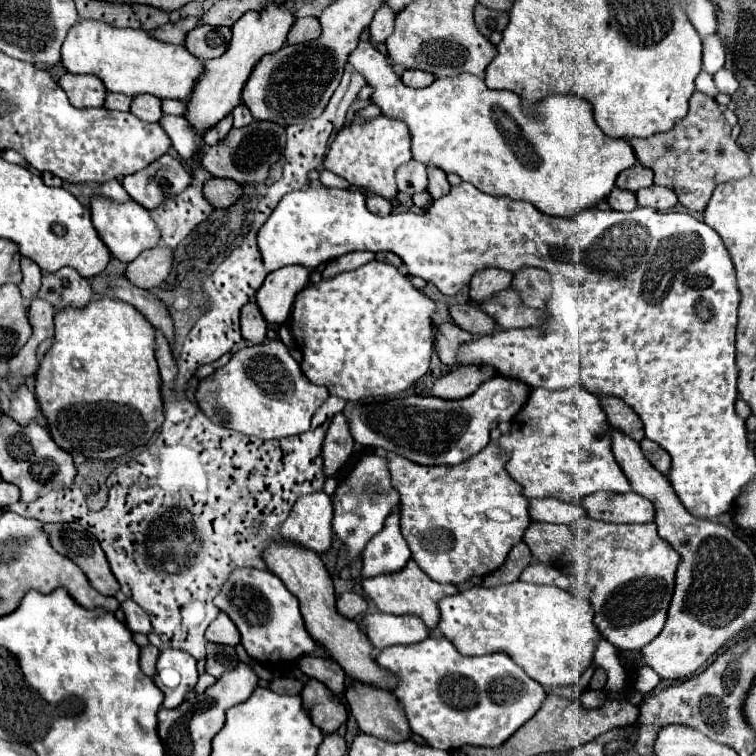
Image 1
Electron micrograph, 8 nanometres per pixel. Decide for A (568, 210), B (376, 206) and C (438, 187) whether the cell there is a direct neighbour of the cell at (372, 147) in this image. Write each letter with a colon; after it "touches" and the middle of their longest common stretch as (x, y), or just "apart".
A: touches (408, 129)
B: touches (382, 196)
C: apart

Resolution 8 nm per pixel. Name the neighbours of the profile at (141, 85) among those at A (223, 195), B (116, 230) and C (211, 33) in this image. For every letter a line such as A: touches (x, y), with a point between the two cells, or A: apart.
A: apart
B: apart
C: touches (192, 54)

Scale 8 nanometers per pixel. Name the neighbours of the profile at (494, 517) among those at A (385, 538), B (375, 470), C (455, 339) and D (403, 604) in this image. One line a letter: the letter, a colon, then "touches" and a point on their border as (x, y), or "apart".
A: touches (402, 534)
B: touches (391, 480)
C: apart
D: touches (430, 577)

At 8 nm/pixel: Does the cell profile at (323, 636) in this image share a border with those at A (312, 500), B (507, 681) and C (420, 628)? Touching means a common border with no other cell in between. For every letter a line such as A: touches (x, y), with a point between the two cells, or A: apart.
A: touches (301, 546)
B: touches (386, 670)
C: touches (367, 638)

